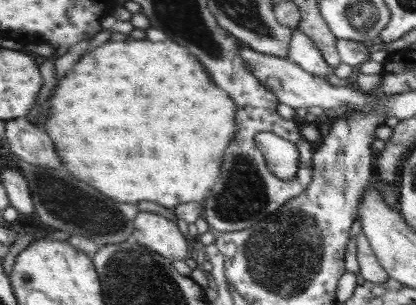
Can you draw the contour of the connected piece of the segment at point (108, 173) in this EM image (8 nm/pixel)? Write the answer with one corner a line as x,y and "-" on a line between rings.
128,39
128,41
114,41
114,43
104,43
100,49
92,51
90,55
86,55
86,59
82,59
74,79
78,81
70,81
66,79
66,83
62,83
62,87
58,89
58,99
54,99
54,123
48,123
48,131
50,135
56,139
58,143
58,151
62,155
62,159
66,161
66,165
74,171
74,175
82,181
88,181
90,185
94,185
96,189
100,189
108,198
112,198
116,202
127,204
138,204
139,201
154,201
166,208
174,208
180,206
181,203
188,201
204,200
214,187
216,179
220,177
220,169
222,169
222,157
224,157
224,149
228,147
228,143
234,139
234,131
236,131
236,103
230,99
230,95
220,89
218,85
212,83
210,75
206,73
204,65
188,53
186,47
174,43
174,41
138,41
138,39

